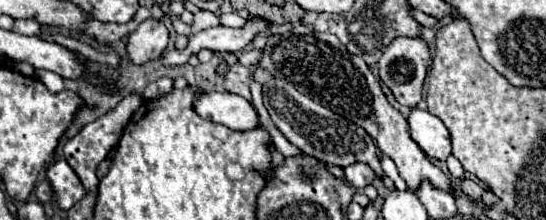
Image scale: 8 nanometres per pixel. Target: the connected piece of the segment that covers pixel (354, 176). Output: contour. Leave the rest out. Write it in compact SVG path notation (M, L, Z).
M354 163L354 165L346 167L344 173L346 173L346 181L356 189L364 189L366 185L372 185L372 181L376 177L374 171L366 163Z

